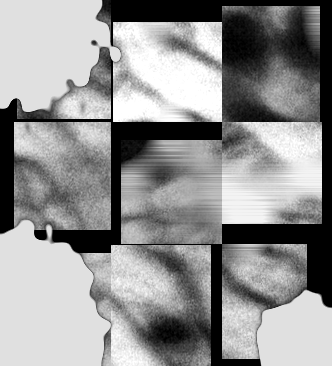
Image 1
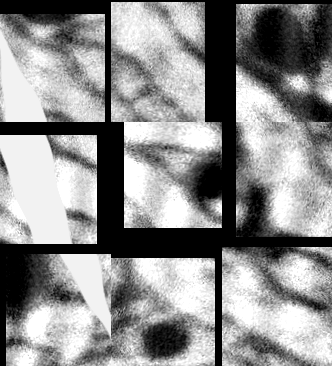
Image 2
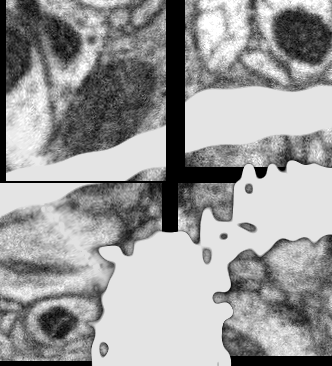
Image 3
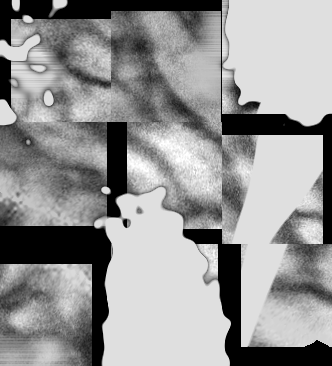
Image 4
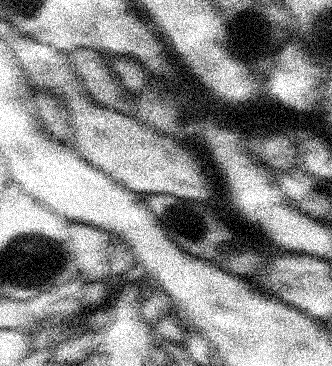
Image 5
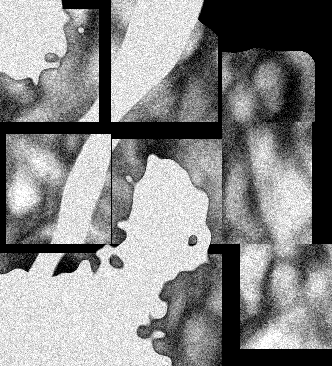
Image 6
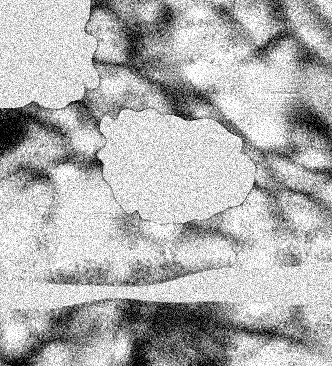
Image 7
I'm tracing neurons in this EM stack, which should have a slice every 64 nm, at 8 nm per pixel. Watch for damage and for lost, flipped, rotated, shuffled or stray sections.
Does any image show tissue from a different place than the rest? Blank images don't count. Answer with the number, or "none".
3

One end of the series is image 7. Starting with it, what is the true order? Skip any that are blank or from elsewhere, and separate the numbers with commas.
7, 4, 6, 5, 1, 2

